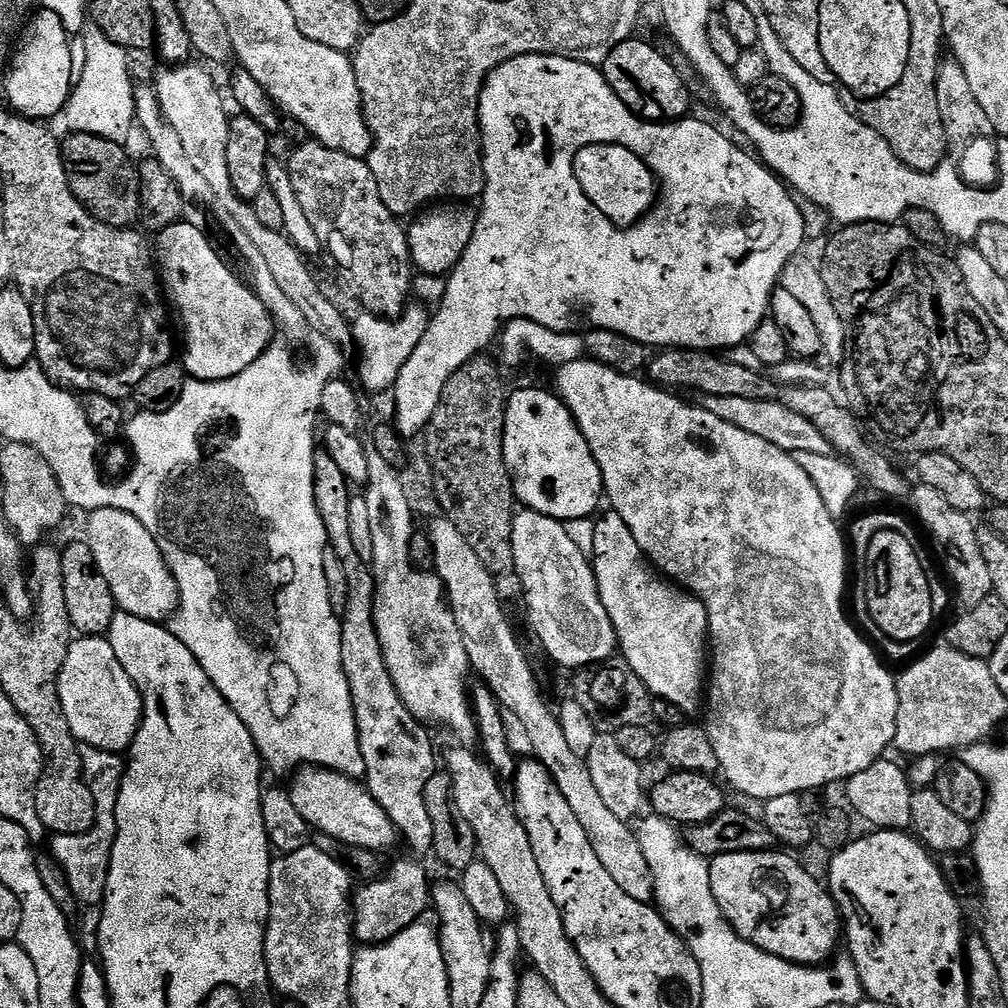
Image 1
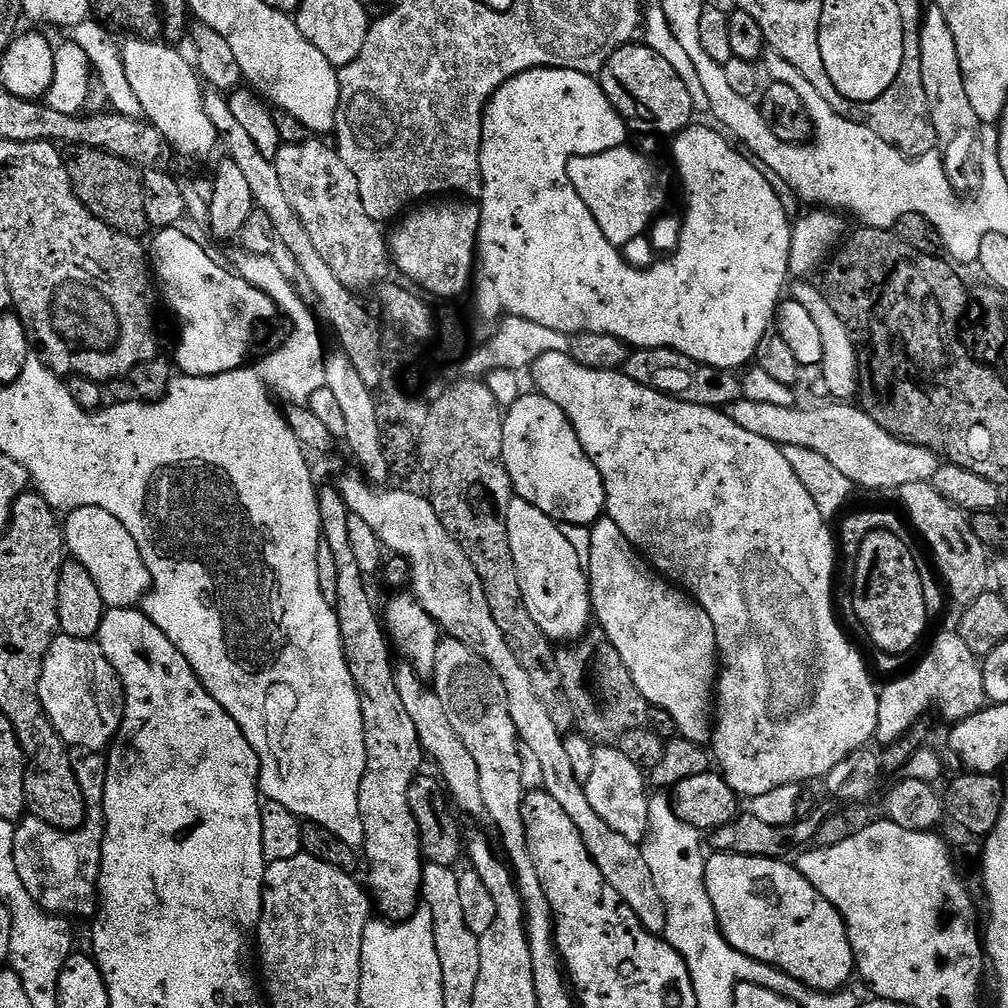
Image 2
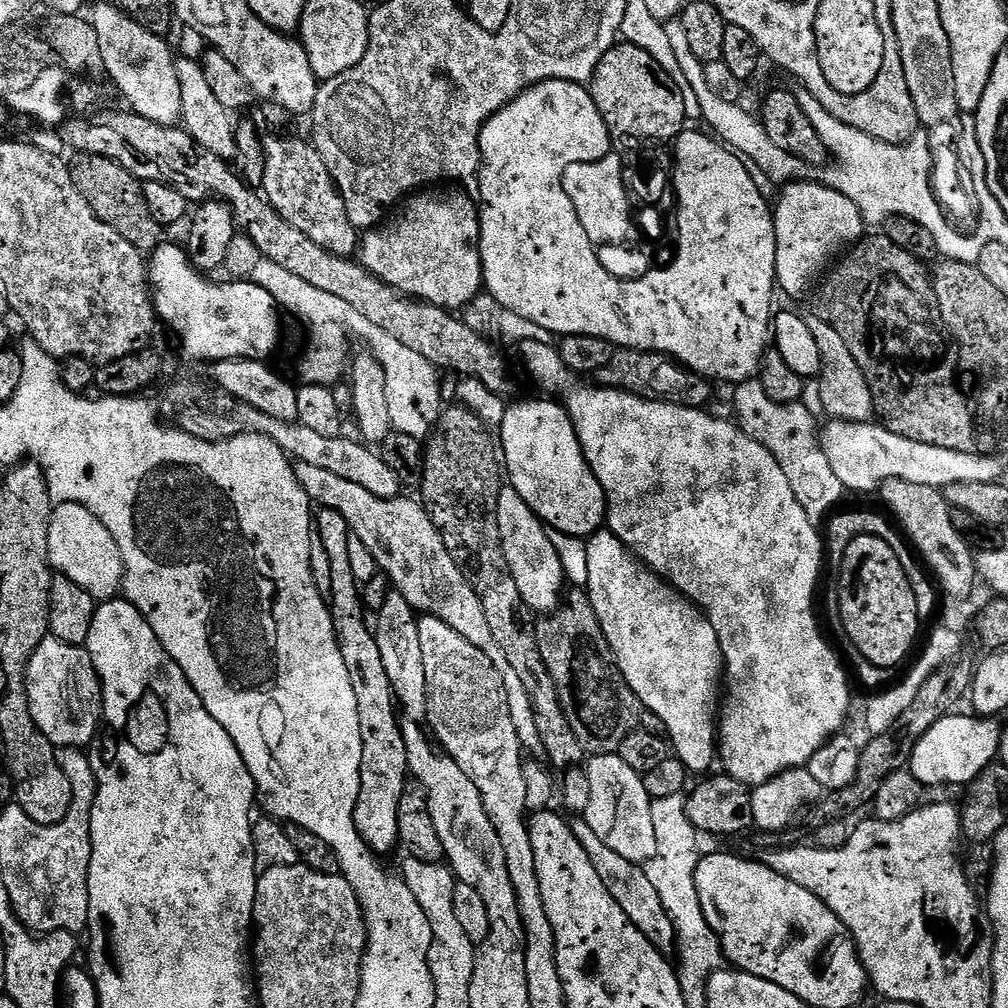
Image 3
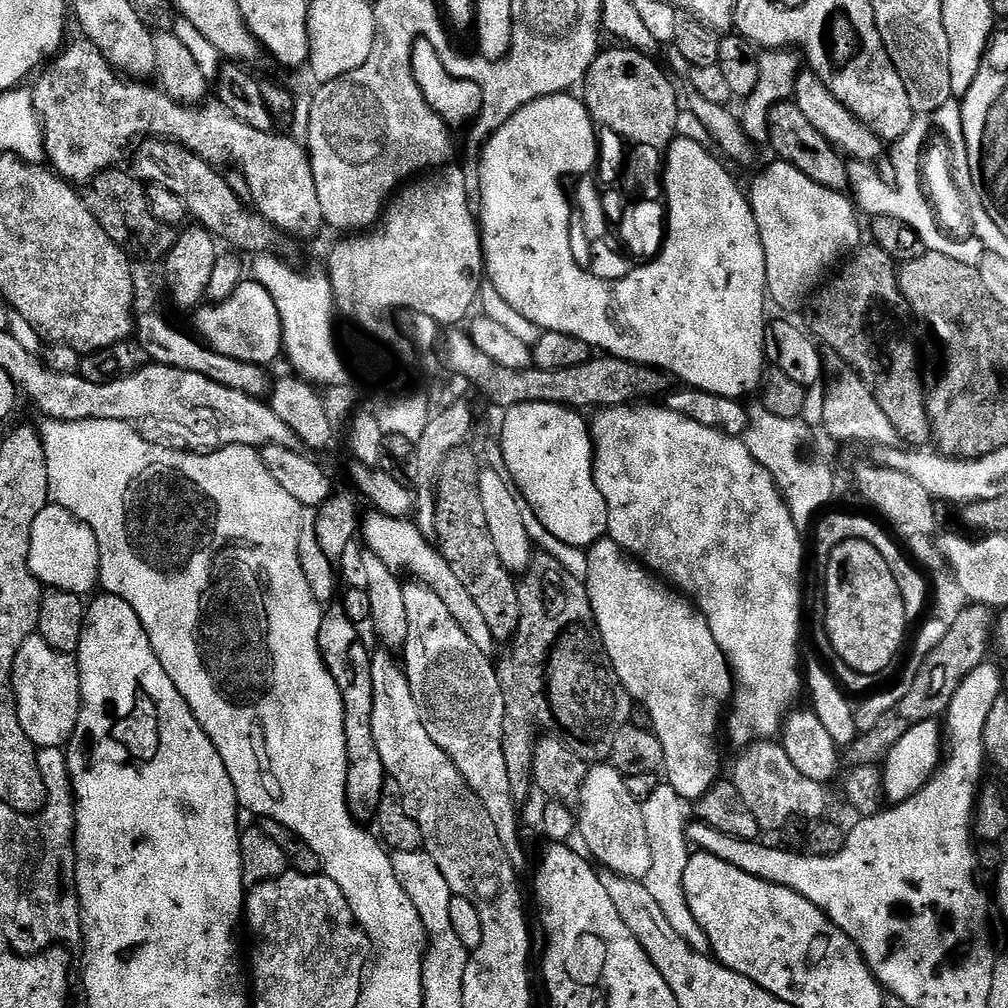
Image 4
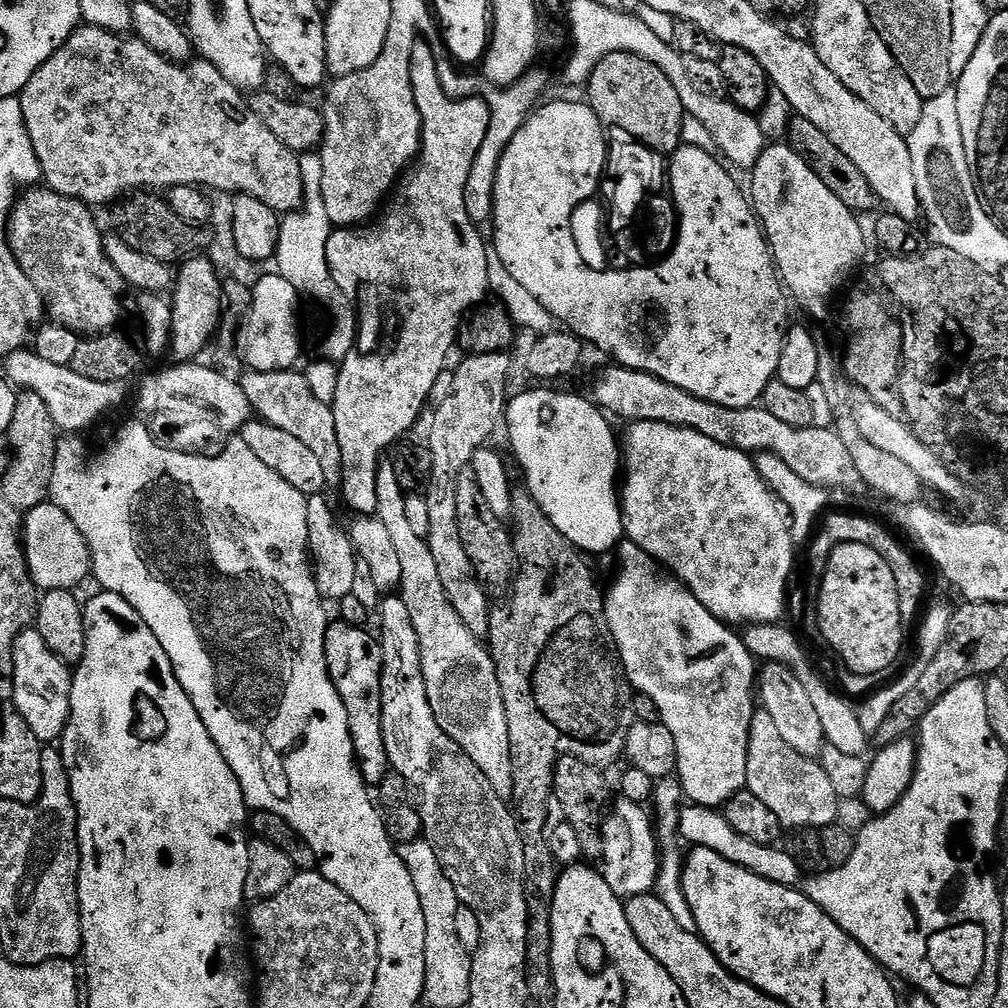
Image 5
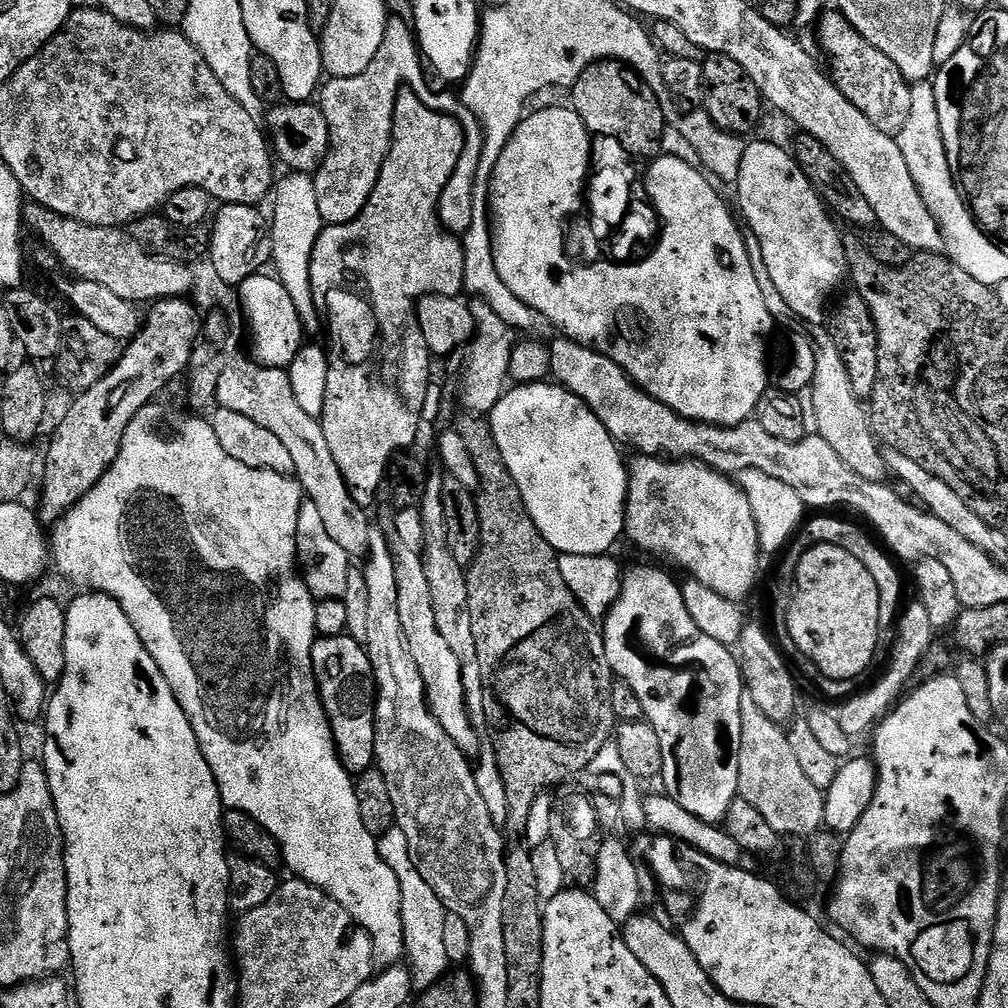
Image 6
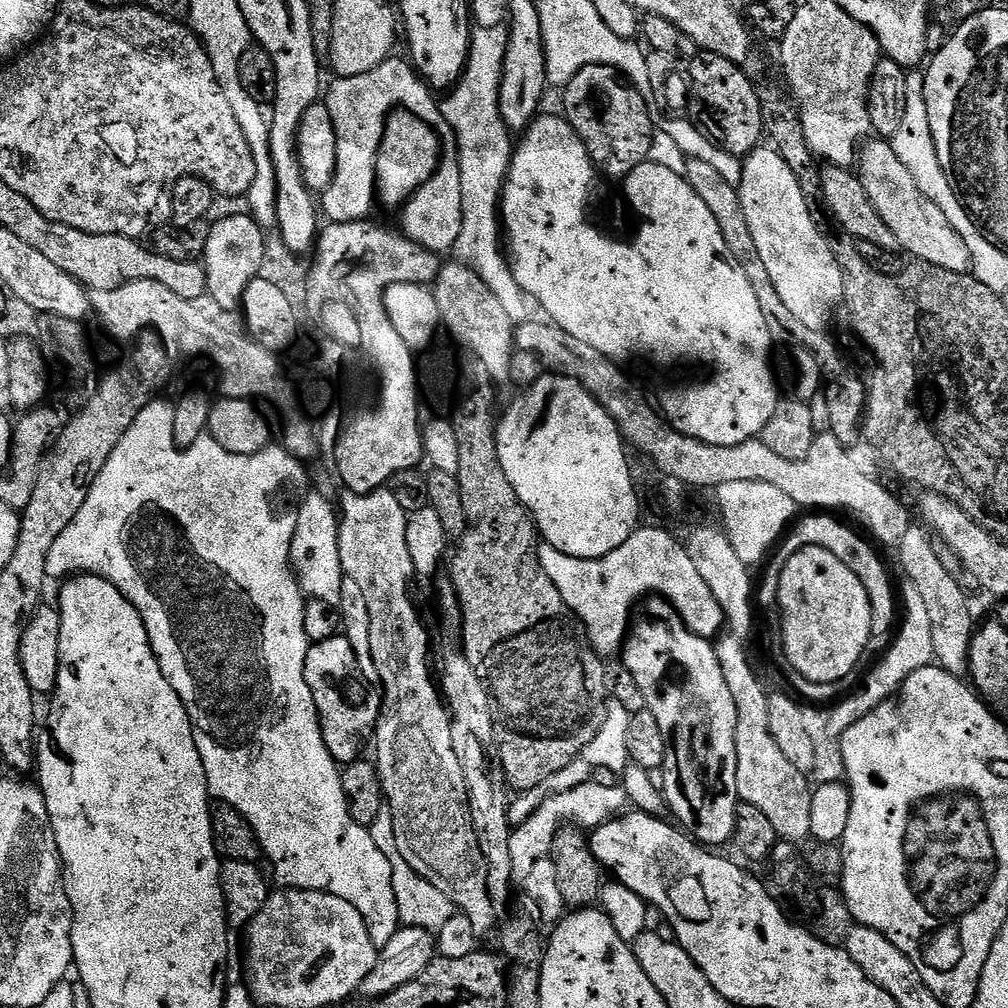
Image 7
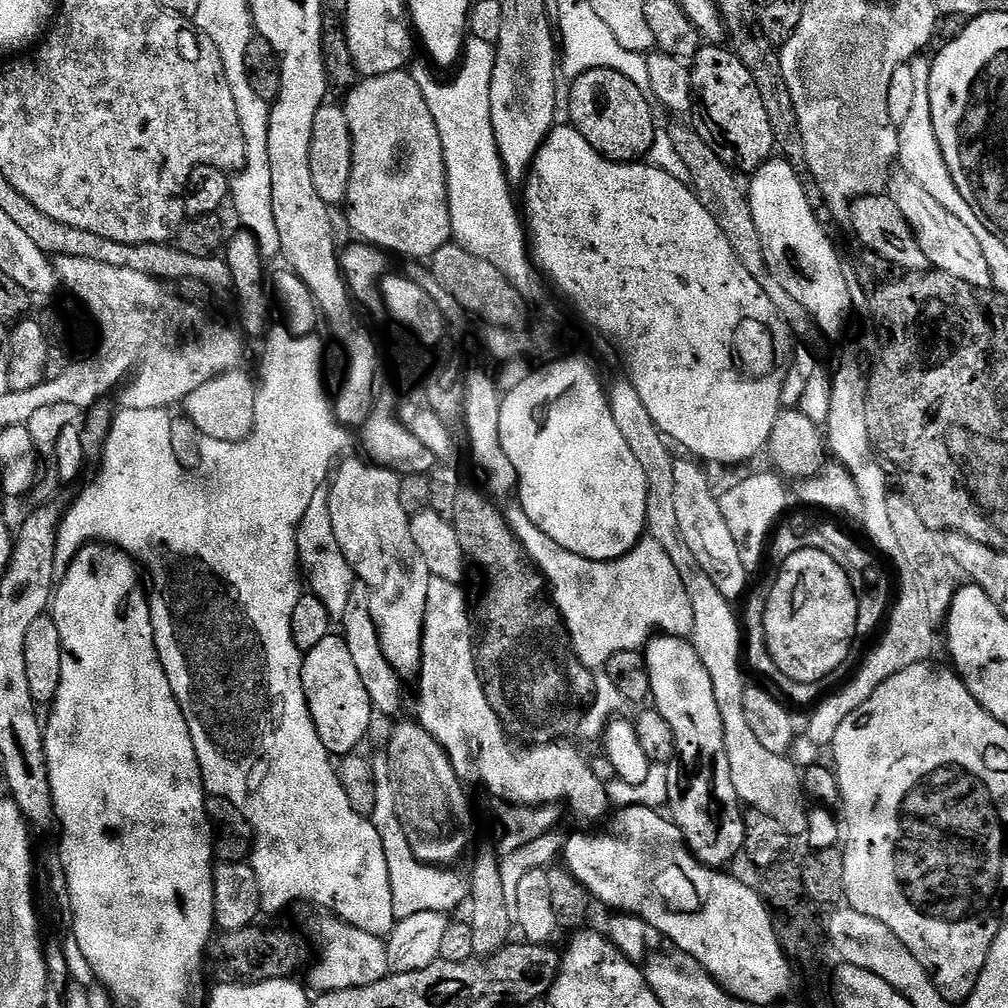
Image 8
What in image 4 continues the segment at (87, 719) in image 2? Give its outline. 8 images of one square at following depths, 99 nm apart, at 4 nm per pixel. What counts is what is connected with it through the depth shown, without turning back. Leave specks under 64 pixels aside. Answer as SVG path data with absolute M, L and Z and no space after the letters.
M35 632L28 636L16 655L12 684L19 725L33 745L39 749L59 748L72 739L80 713L80 683L75 655L56 651Z

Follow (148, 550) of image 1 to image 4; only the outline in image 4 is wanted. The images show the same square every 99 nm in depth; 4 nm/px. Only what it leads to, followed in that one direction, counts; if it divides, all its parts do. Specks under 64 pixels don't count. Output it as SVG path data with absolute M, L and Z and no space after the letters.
M49 502L38 514L38 518L34 518L28 565L41 585L72 592L81 598L87 597L87 592L97 591L100 582L98 538L90 526L81 522L73 512Z

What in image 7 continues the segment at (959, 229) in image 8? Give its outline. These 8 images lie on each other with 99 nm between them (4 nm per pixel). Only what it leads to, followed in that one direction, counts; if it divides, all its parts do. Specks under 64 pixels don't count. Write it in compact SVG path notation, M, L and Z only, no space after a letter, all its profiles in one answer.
M888 142L876 143L878 144L872 144L865 152L863 149L859 153L858 175L864 181L864 188L868 191L868 197L872 199L872 205L882 214L886 226L894 230L900 248L917 261L942 266L946 270L971 273L974 261L958 230L951 225L940 207L915 187L911 174L907 172L906 166L902 166L902 162L899 161L898 155L890 144Z

